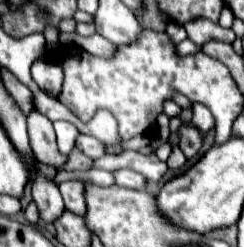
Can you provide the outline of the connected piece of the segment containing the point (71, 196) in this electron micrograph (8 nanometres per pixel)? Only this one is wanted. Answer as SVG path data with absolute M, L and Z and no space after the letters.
M65 180L59 184L61 196L65 200L65 208L77 214L77 198L85 198L85 186L79 180Z

